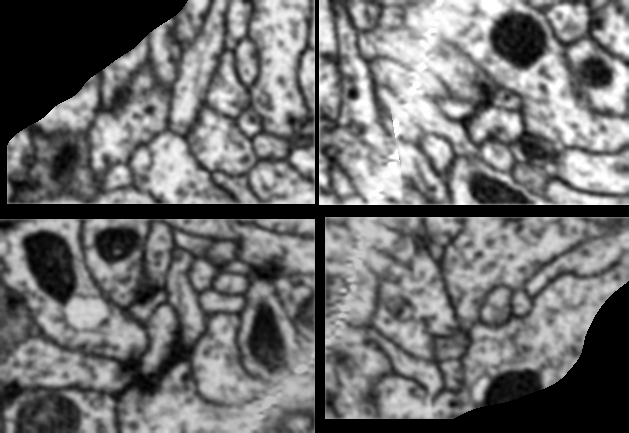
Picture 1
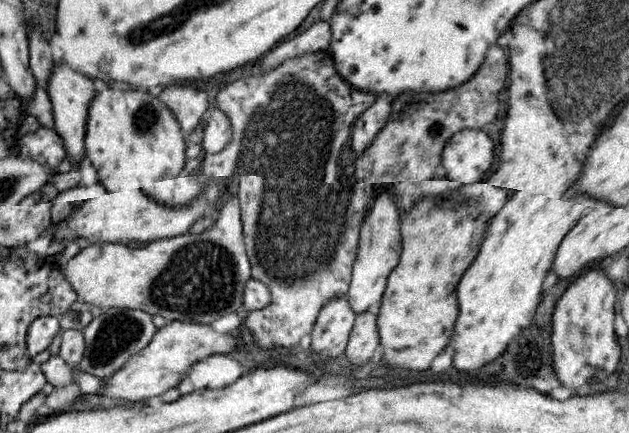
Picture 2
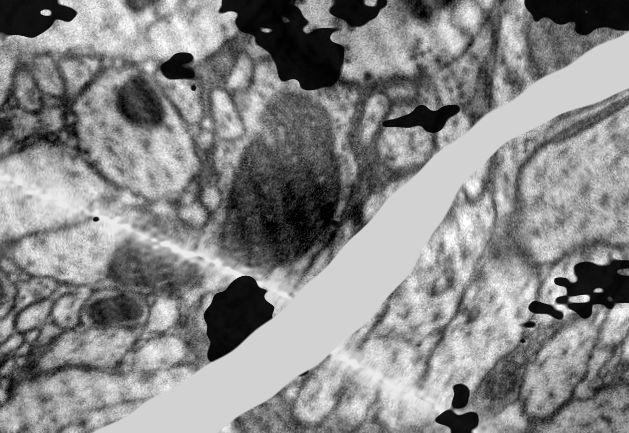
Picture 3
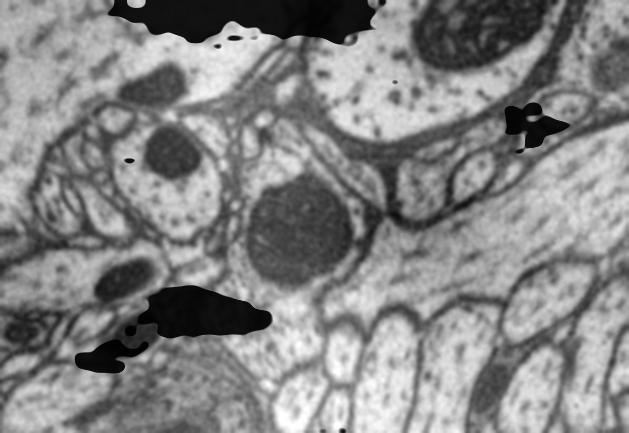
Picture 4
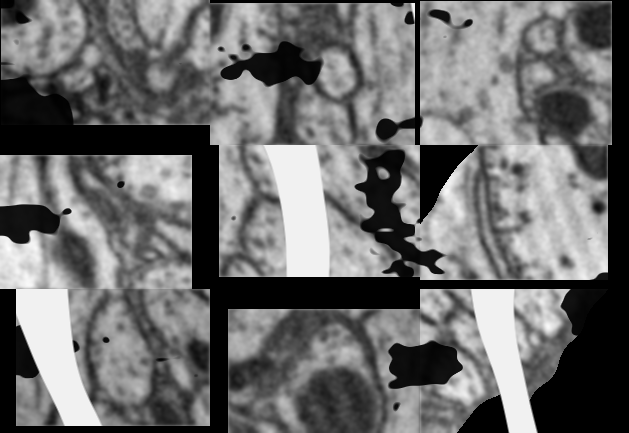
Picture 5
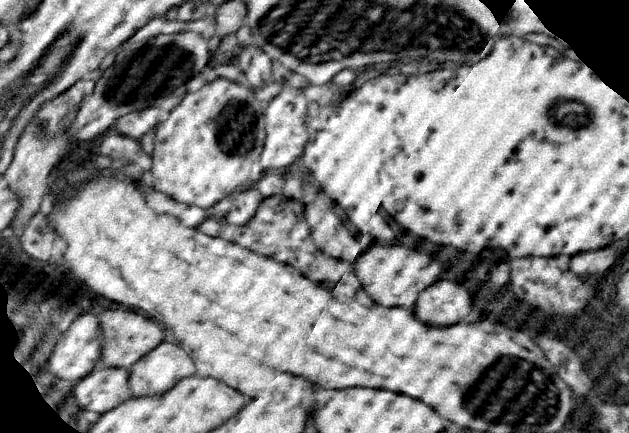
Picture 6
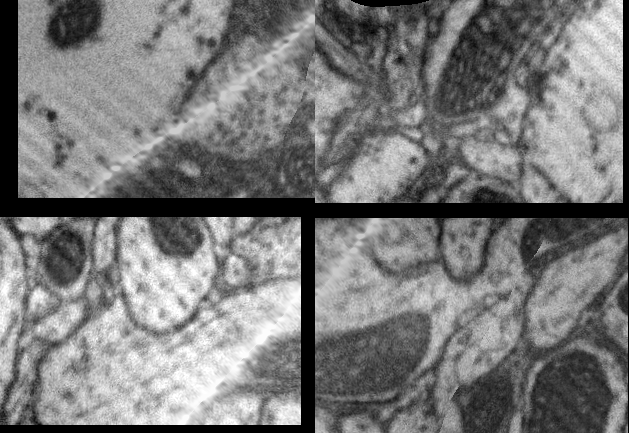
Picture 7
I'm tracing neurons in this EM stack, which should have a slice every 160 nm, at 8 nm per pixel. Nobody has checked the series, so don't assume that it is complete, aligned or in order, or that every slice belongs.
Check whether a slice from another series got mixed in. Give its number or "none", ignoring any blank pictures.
1

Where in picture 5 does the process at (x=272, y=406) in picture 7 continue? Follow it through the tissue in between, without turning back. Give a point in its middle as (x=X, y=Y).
(x=430, y=300)

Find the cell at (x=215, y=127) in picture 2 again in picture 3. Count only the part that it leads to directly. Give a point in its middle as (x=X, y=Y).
(x=224, y=114)

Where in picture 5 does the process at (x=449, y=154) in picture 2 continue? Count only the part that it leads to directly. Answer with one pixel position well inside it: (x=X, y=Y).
(x=336, y=77)

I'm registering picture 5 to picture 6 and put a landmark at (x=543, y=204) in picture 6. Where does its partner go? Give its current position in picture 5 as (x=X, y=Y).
(x=221, y=14)

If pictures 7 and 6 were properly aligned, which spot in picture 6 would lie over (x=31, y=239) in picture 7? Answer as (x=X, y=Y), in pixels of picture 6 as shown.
(x=121, y=51)

